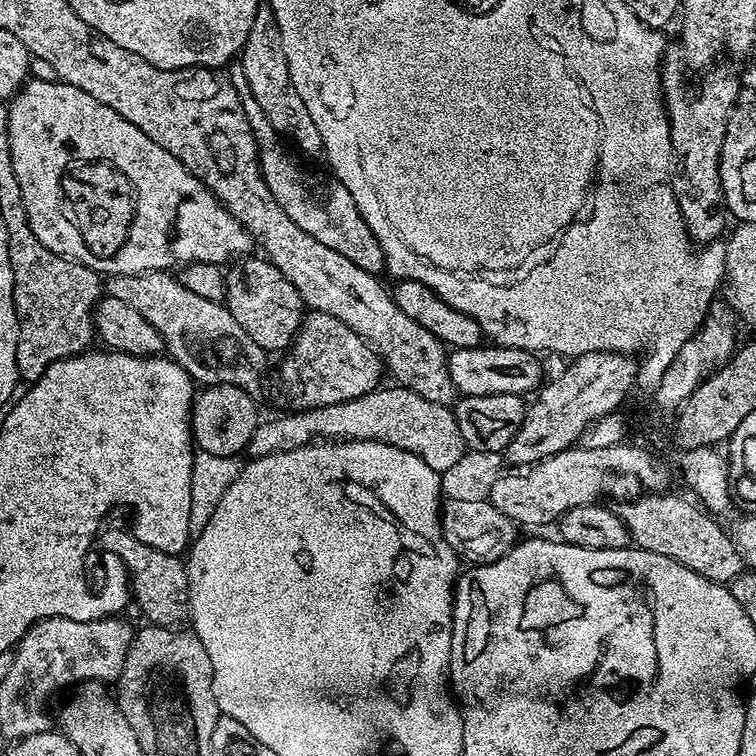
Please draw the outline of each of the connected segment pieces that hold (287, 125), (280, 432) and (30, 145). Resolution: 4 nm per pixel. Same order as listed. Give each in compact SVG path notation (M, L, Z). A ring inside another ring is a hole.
M262 4L256 11L254 23L240 55L241 62L243 81L254 94L275 130L291 143L296 142L304 153L319 155L323 151L322 136L318 133L318 126L315 125L306 102L303 102L298 95L298 90L295 90L293 83L290 82L281 30L272 8L267 4Z
M381 386L375 392L368 392L364 396L359 396L353 400L347 400L341 404L331 404L321 408L306 408L303 410L290 410L286 416L276 416L273 420L261 419L257 423L254 434L250 438L246 452L249 457L269 456L275 452L285 452L286 450L298 450L302 446L313 442L335 442L337 440L377 440L383 444L393 444L402 450L406 450L422 458L430 470L443 473L458 462L466 452L466 445L462 438L462 430L458 430L455 411L447 404L430 402L427 398L422 398L409 388L399 386Z
M29 78L16 91L15 96L7 101L10 158L14 162L14 174L18 178L18 186L22 190L30 230L34 230L34 238L38 238L38 242L42 242L42 246L46 246L46 250L64 256L68 260L76 260L79 264L85 264L88 268L108 276L163 272L171 269L171 264L176 263L180 266L190 263L223 265L227 256L240 258L253 251L251 248L254 248L254 241L251 234L224 209L224 205L216 199L215 194L197 176L191 176L188 173L186 166L182 166L182 162L178 162L178 158L174 158L174 154L162 150L162 146L158 146L158 142L146 138L146 134L142 134L142 130L138 130L138 126L126 122L126 118L122 118L122 114L118 114L114 110L110 110L110 106L98 102L98 98L86 94L86 90L78 90L78 86L63 83L56 78L51 79Z

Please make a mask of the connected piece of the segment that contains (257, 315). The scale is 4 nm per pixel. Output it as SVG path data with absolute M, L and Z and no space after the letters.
M257 256L243 257L232 271L228 270L224 278L224 298L228 313L254 338L259 348L265 353L287 349L292 343L306 315L306 309L298 290L277 267L266 258Z

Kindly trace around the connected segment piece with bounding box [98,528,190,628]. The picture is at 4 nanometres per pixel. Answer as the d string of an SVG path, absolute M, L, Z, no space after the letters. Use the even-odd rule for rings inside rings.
M120 528L101 531L98 544L108 552L113 552L131 573L130 592L134 604L144 611L149 625L158 628L176 628L189 619L190 605L188 602L188 569L185 561L179 555L163 552L147 544L139 535L131 536Z

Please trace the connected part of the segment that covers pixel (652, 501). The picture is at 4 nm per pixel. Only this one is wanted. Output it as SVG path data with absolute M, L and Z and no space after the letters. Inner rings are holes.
M649 494L641 496L638 500L625 503L619 509L620 516L624 519L624 525L628 528L631 543L642 550L650 550L654 554L662 554L666 558L674 558L682 566L694 570L694 574L702 574L715 584L731 585L734 578L738 578L745 571L746 565L740 548L736 544L733 533L728 532L719 524L715 515L709 514L699 503L691 499L683 500L673 494Z

